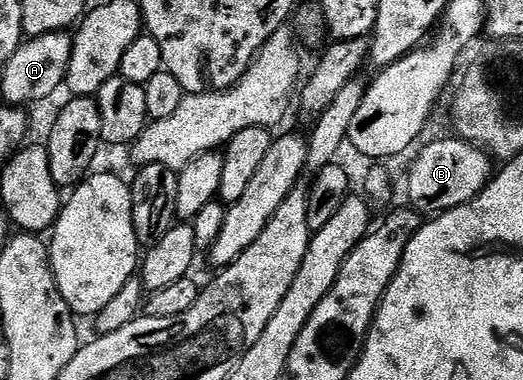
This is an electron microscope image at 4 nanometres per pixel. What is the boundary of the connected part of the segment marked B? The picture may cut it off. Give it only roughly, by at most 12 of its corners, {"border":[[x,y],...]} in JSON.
{"border":[[451,136],[408,174],[411,205],[441,215],[490,183],[491,157]]}

